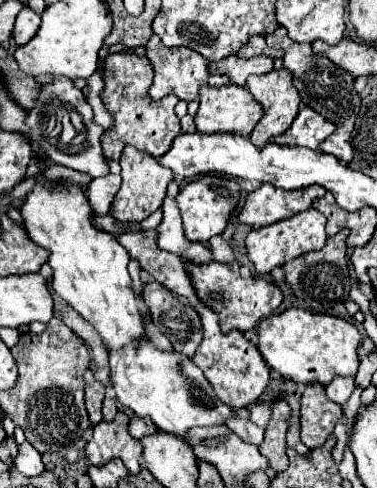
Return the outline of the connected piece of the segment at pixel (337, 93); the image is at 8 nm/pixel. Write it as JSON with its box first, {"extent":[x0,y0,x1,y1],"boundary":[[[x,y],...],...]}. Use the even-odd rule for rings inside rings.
{"extent":[266,26,360,162],"boundary":[[[278,26],[272,34],[266,34],[266,42],[270,48],[282,48],[284,50],[284,68],[292,70],[294,74],[294,86],[302,98],[302,102],[306,106],[310,106],[312,110],[316,110],[318,114],[322,114],[326,120],[330,120],[336,130],[332,136],[328,136],[322,144],[320,150],[326,154],[334,154],[336,158],[340,158],[342,162],[350,162],[352,160],[352,146],[350,146],[350,134],[354,130],[354,122],[360,110],[360,96],[354,90],[354,78],[342,70],[340,66],[336,66],[334,62],[330,62],[326,56],[322,54],[312,54],[310,52],[310,44],[298,44],[298,42],[290,42],[286,38],[286,30],[282,26]]]}

